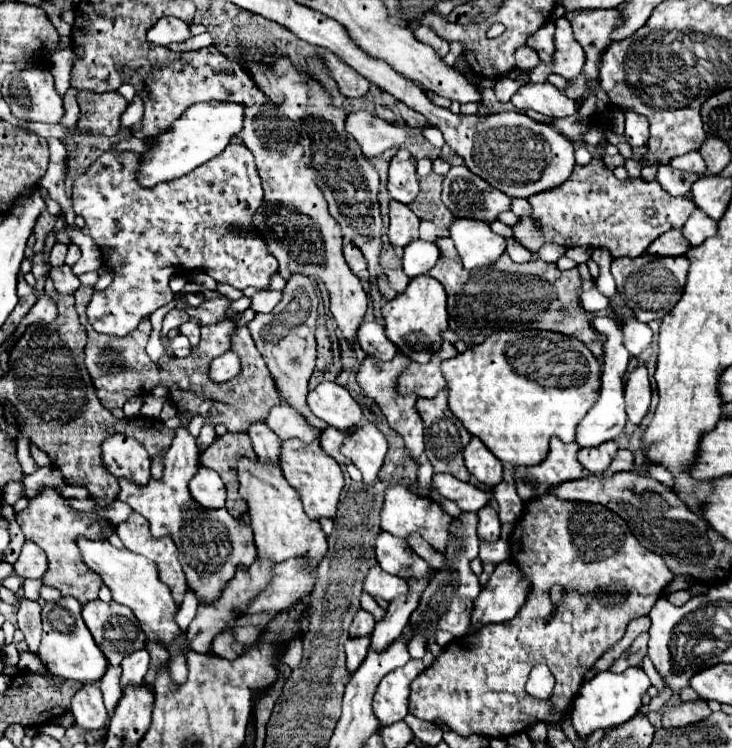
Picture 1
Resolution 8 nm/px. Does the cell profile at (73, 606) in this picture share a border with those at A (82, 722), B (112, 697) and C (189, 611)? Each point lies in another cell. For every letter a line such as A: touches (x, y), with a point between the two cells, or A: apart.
A: touches (89, 685)
B: touches (103, 674)
C: apart

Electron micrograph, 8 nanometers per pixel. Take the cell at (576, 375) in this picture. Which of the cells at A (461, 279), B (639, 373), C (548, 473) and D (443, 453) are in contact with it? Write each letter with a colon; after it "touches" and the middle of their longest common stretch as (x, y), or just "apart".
A: touches (564, 334)
B: apart
C: touches (548, 451)
D: touches (455, 414)

